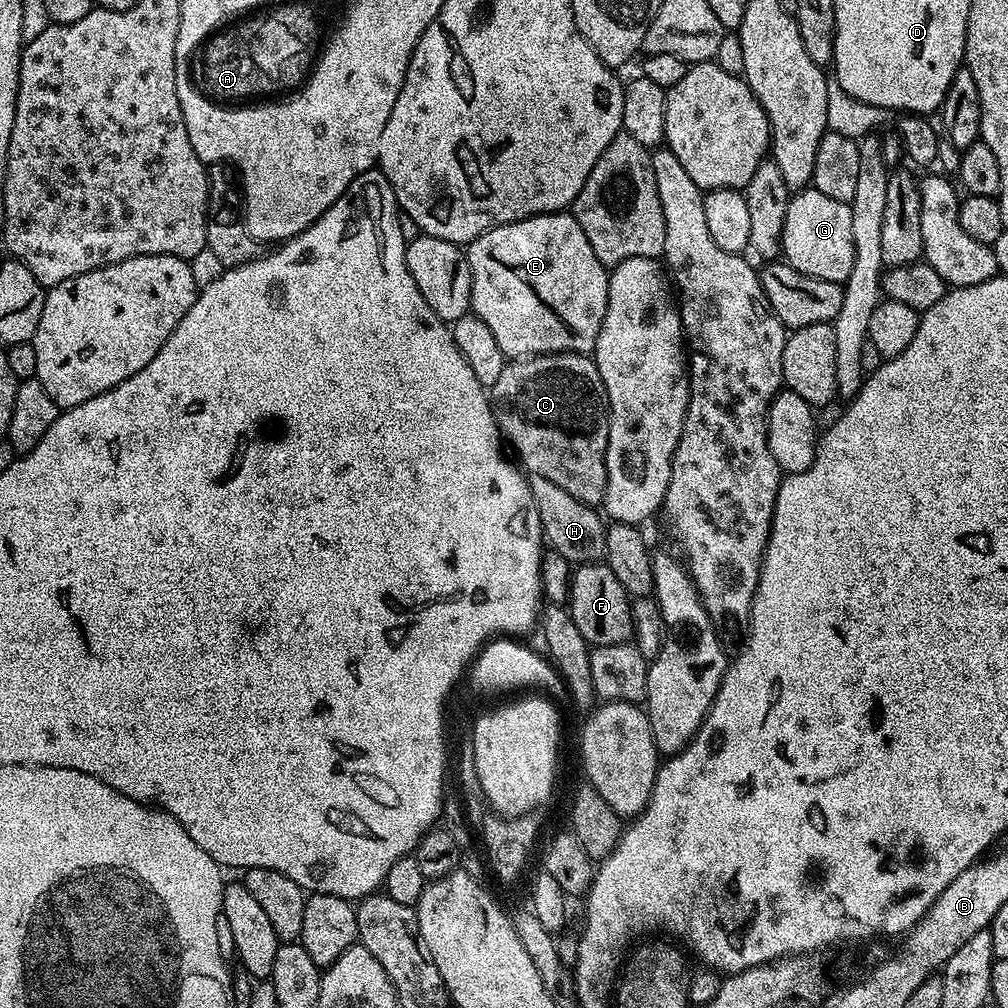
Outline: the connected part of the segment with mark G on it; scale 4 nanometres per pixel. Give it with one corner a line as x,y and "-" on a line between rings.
814,187
799,189
786,206
780,250
794,270
810,278
843,285
854,266
854,234
850,230
851,204
843,204

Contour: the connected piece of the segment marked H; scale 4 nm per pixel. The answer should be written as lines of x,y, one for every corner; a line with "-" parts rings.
529,475
527,481
536,503
547,547
562,554
562,558
566,558
573,566
599,561
604,554
605,517
593,505
578,502
578,498
566,494
562,486
554,486
550,478

